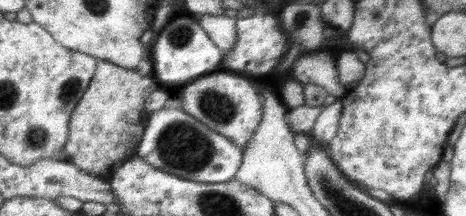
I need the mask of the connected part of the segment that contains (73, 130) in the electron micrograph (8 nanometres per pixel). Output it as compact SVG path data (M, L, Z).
M97 60L93 80L69 121L69 140L61 153L61 161L71 162L89 174L109 180L123 163L135 158L148 121L144 101L151 95L153 79L152 74L141 75L137 68Z

